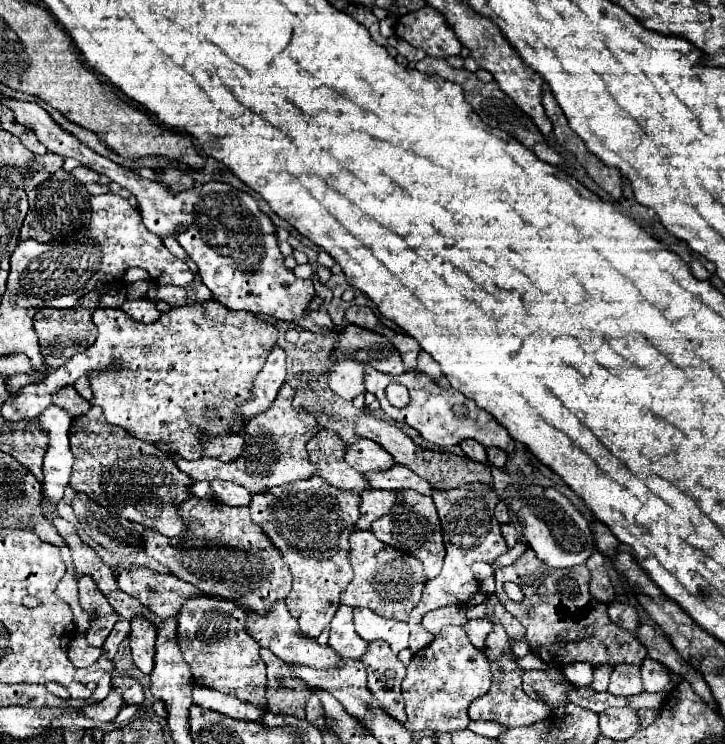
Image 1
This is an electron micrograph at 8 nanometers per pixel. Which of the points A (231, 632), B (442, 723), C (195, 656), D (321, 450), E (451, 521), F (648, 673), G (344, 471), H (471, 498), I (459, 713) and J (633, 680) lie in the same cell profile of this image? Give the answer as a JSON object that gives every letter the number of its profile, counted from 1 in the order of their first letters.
{"A":1,"B":2,"C":1,"D":3,"E":4,"F":5,"G":3,"H":4,"I":2,"J":6}

